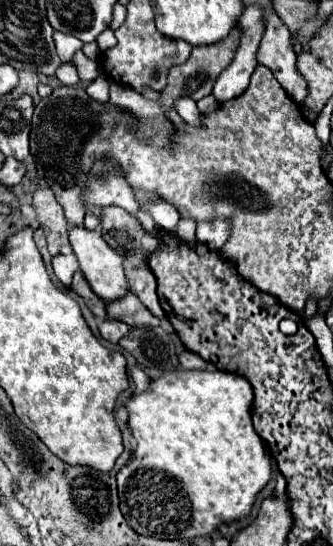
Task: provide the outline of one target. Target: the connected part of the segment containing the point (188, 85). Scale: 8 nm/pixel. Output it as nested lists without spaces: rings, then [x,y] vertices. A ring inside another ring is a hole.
[[[236,25],[236,27],[232,29],[232,33],[230,33],[224,41],[220,41],[220,43],[216,43],[216,45],[198,45],[198,47],[194,47],[186,63],[174,65],[174,67],[170,69],[170,73],[168,73],[168,85],[166,85],[166,89],[162,91],[162,103],[164,103],[166,107],[172,107],[174,99],[176,99],[176,97],[182,97],[182,95],[192,97],[194,101],[200,101],[202,97],[210,95],[216,77],[218,77],[218,75],[230,65],[230,61],[234,59],[234,53],[236,53],[238,47],[240,47],[240,39],[242,39],[242,29]]]

